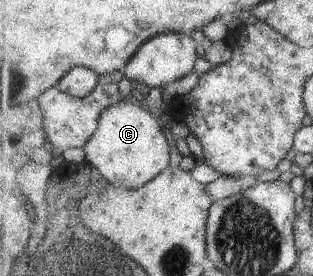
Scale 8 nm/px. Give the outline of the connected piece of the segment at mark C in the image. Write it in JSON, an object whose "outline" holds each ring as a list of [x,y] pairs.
{"outline":[[[125,99],[107,107],[101,115],[99,130],[83,148],[85,161],[95,166],[117,188],[141,188],[169,167],[171,160],[171,148],[159,121],[160,113]]]}

